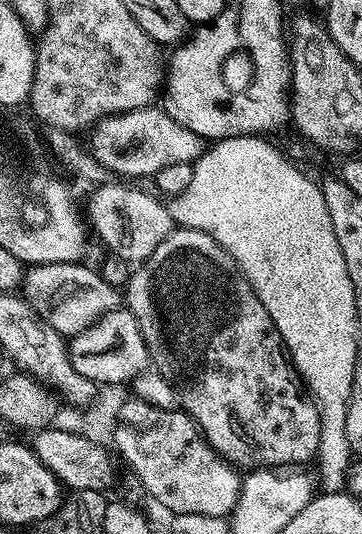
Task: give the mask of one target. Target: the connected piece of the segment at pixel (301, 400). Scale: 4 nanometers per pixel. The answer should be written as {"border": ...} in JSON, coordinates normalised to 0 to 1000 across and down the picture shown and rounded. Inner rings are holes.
{"border":[[[486,425],[450,448],[445,461],[434,461],[434,468],[423,468],[423,476],[412,476],[412,483],[392,489],[376,502],[384,504],[365,513],[362,526],[356,526],[359,517],[348,526],[354,532],[351,547],[345,539],[345,575],[367,588],[367,596],[378,596],[378,610],[390,610],[406,665],[425,695],[442,697],[481,723],[492,762],[517,777],[530,779],[539,796],[561,811],[561,818],[583,830],[586,843],[602,854],[616,856],[630,869],[657,873],[671,880],[710,876],[760,880],[773,873],[834,871],[826,867],[854,860],[856,854],[862,860],[881,845],[881,768],[843,740],[820,710],[820,699],[787,665],[787,646],[771,629],[771,620],[760,616],[754,596],[743,596],[732,573],[721,573],[721,558],[710,558],[710,551],[649,494],[646,483],[577,438],[530,427]]]}

